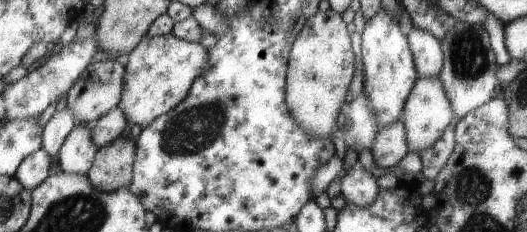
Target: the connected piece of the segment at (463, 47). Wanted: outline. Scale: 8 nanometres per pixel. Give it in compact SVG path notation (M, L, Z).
M457 20L457 25L442 41L444 51L444 68L441 72L441 82L448 91L455 115L460 119L469 112L477 110L498 96L503 84L497 78L499 65L496 52L492 48L489 32L483 26L469 26Z

